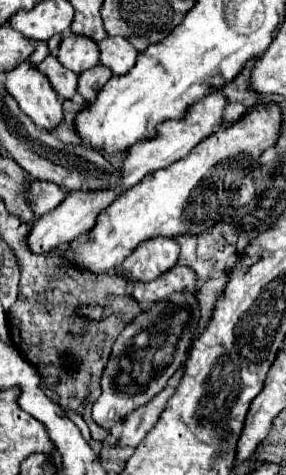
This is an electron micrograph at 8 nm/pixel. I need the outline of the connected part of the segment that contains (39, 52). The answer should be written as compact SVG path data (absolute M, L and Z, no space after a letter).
M37 41L37 43L35 43L35 53L33 53L33 55L31 55L31 59L29 59L31 67L37 67L45 57L47 57L47 43Z

